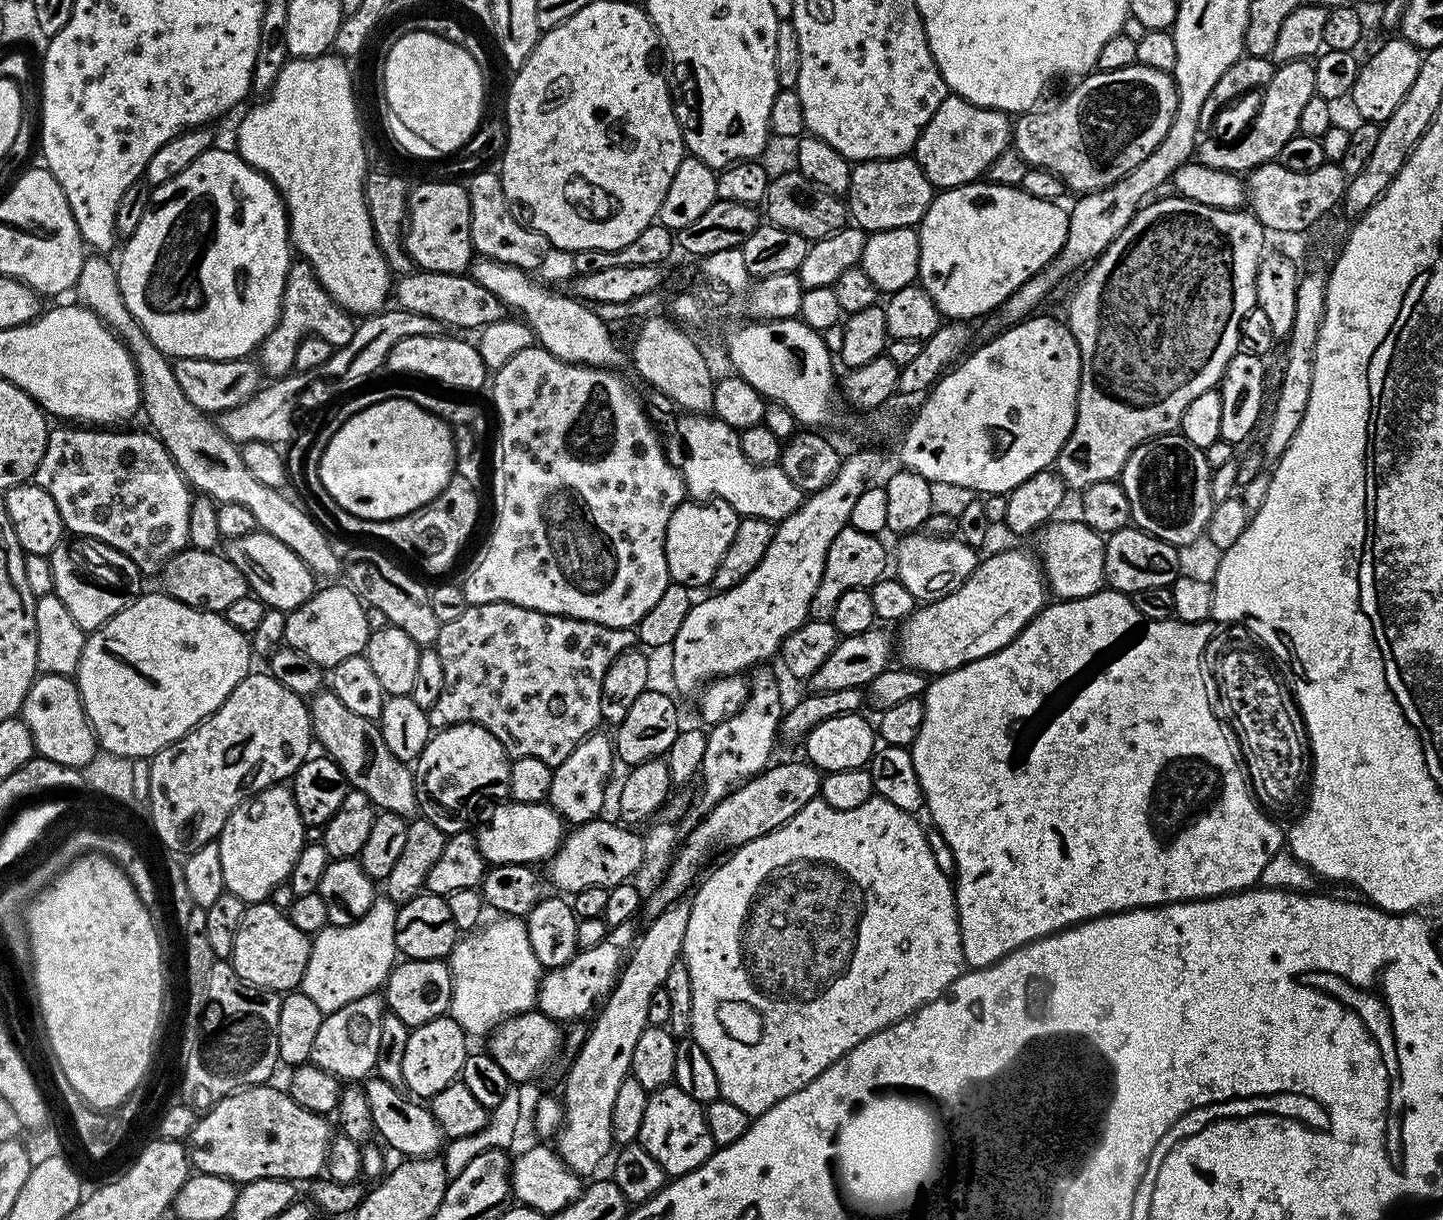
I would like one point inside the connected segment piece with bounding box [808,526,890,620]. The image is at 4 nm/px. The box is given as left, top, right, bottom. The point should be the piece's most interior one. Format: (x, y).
(855, 560)

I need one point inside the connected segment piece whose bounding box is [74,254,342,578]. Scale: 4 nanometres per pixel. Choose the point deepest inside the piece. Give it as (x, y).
(210, 462)

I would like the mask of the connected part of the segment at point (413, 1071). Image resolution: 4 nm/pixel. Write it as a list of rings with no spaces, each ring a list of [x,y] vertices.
[[[448,1014],[411,1029],[406,1042],[406,1054],[402,1058],[404,1088],[413,1097],[431,1098],[438,1094],[438,1090],[446,1090],[446,1086],[457,1083],[463,1073],[466,1058],[470,1055],[468,1043],[470,1040],[464,1027]]]

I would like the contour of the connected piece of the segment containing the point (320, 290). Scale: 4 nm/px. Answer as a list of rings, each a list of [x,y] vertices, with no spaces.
[[[296,258],[288,265],[284,297],[280,307],[280,321],[266,334],[258,349],[258,367],[265,377],[279,378],[289,375],[294,369],[294,354],[305,336],[321,336],[332,344],[333,349],[346,346],[354,338],[357,321],[318,282],[318,274],[303,258]]]

